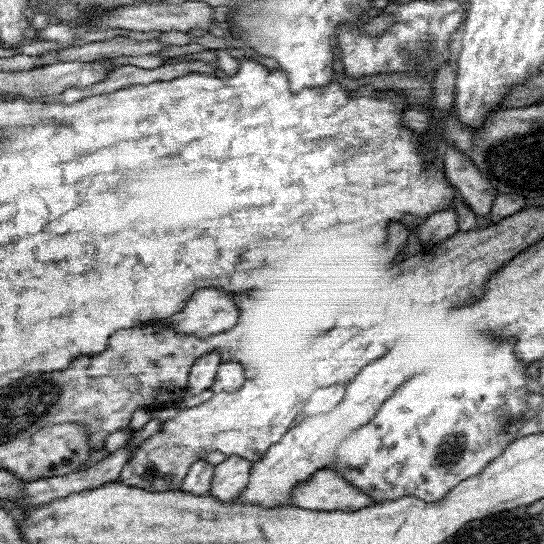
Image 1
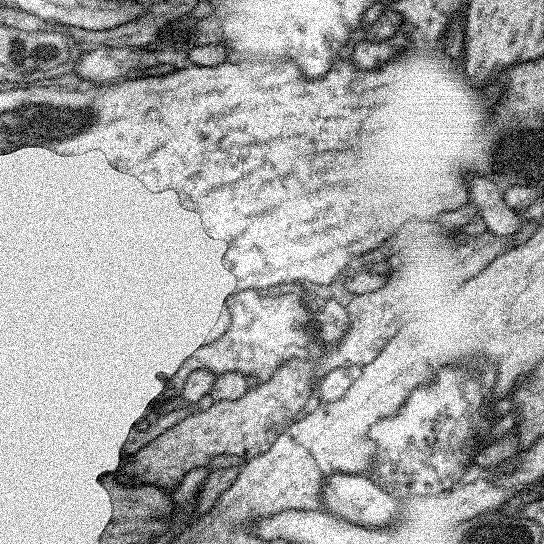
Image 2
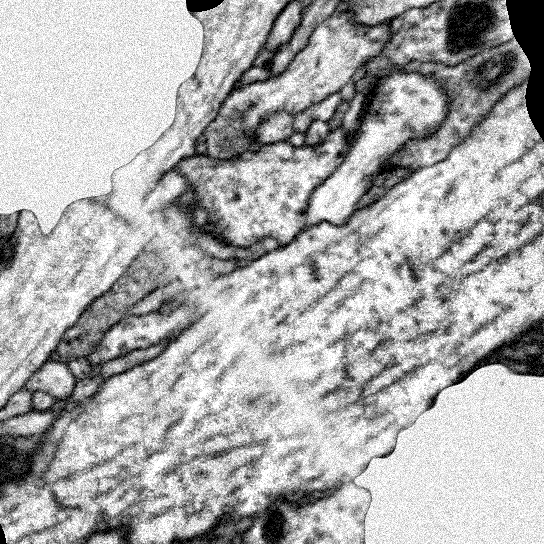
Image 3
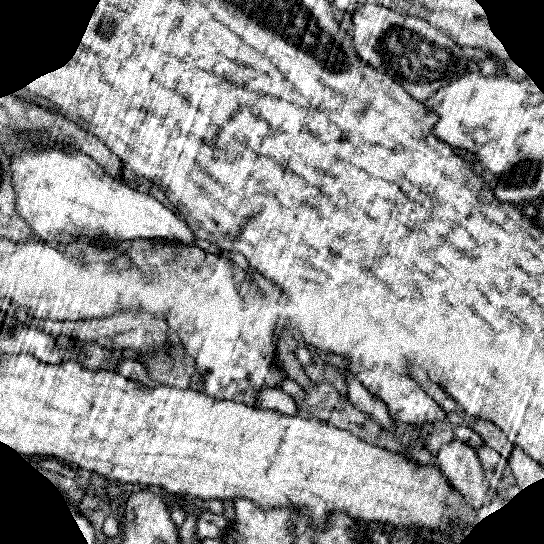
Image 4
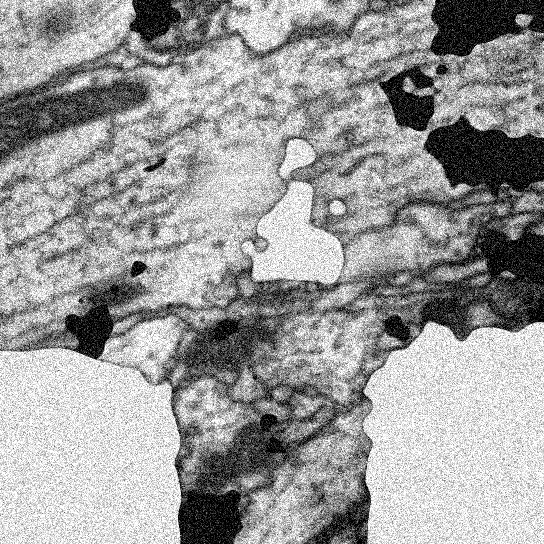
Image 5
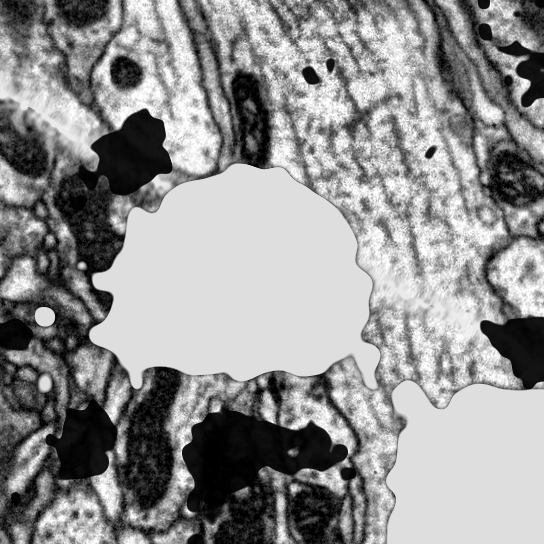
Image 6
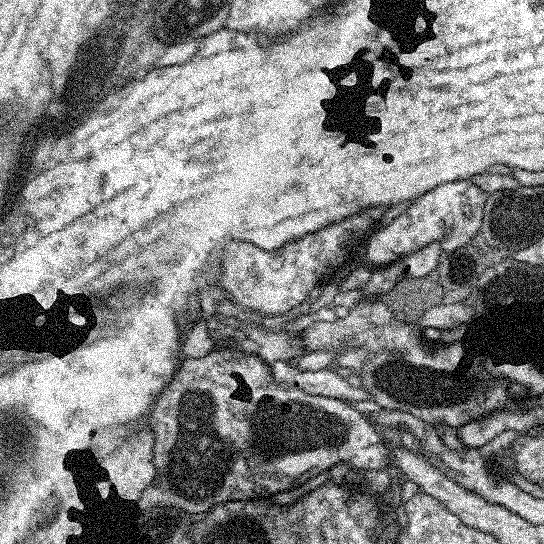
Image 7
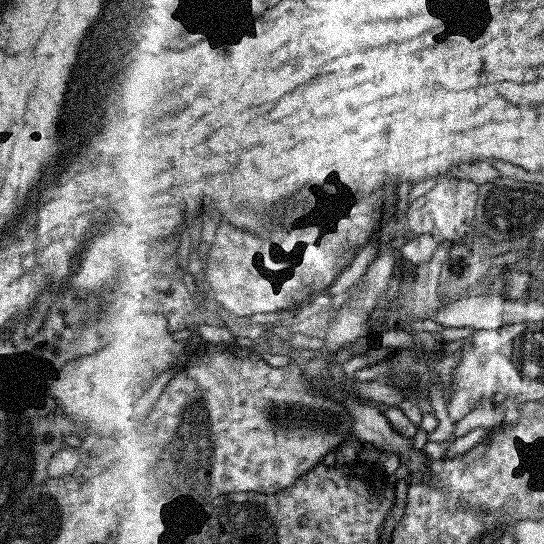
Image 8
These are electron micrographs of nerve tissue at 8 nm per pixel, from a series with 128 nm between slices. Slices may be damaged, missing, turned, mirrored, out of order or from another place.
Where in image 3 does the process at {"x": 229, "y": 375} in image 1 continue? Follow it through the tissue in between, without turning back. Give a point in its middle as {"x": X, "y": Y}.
{"x": 278, "y": 127}

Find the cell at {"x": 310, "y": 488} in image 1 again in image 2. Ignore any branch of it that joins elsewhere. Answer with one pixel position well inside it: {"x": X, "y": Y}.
{"x": 358, "y": 499}

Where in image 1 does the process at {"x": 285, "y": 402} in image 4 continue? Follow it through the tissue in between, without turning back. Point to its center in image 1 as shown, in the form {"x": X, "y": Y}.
{"x": 325, "y": 399}

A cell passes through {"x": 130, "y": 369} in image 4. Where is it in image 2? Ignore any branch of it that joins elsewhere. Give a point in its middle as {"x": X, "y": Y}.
{"x": 223, "y": 461}

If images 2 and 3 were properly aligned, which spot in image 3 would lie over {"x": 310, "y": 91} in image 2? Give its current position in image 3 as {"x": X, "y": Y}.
{"x": 281, "y": 463}

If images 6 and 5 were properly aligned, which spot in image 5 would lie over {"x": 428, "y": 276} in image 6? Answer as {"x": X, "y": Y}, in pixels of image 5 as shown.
{"x": 274, "y": 106}

